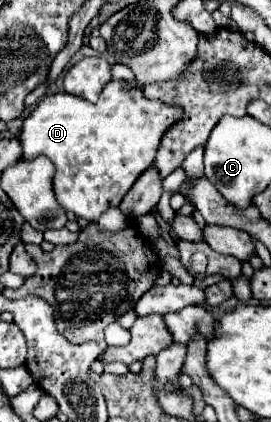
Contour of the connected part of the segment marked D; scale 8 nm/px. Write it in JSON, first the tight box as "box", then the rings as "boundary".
{"box":[20,81,184,221],"boundary":[[[112,81],[108,87],[102,89],[100,99],[96,105],[76,99],[68,93],[56,93],[46,99],[42,99],[34,111],[24,119],[24,125],[20,129],[20,143],[24,147],[24,159],[36,159],[38,155],[48,157],[56,165],[54,175],[54,193],[58,203],[72,211],[76,217],[96,221],[100,213],[104,213],[110,207],[118,207],[128,189],[134,185],[134,181],[154,165],[156,151],[160,147],[160,141],[164,133],[182,119],[184,111],[178,105],[166,105],[156,99],[146,99],[140,85]]]}

